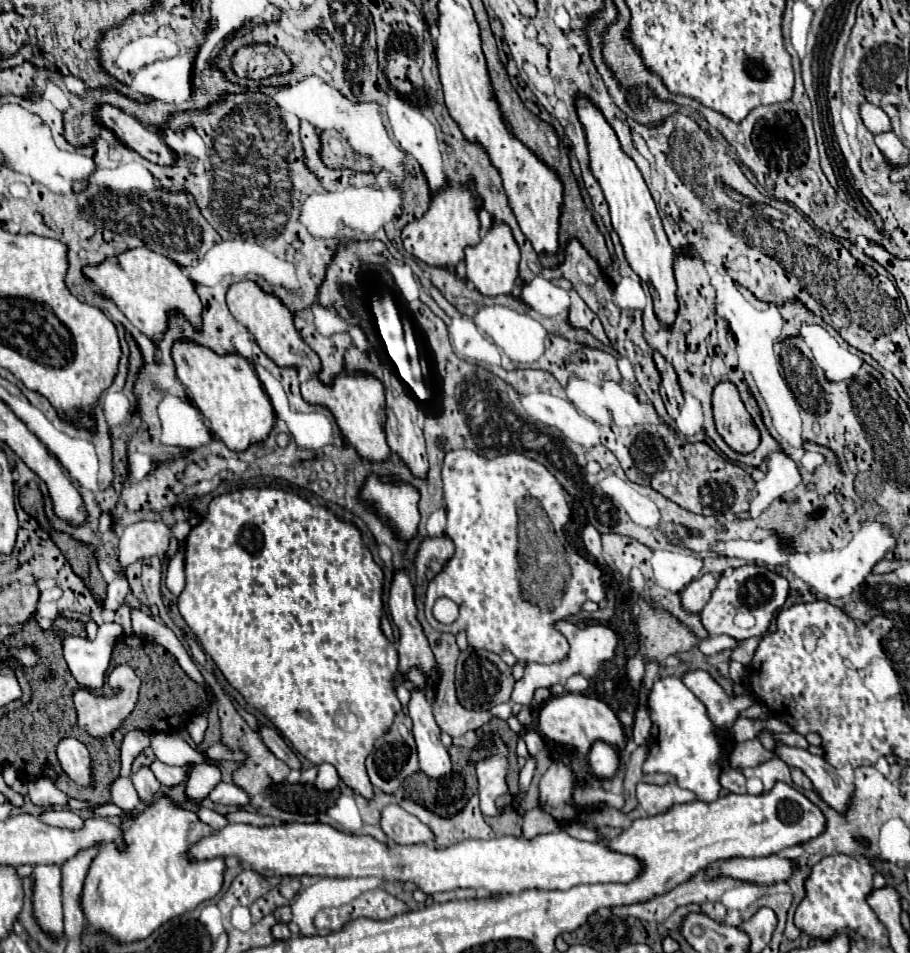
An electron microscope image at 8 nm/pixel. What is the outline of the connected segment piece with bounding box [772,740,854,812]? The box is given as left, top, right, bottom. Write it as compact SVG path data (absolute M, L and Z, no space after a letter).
M776 740L774 756L784 760L788 766L800 768L814 784L814 790L838 812L844 812L848 808L848 800L852 794L852 784L844 782L842 776L832 768L822 756L814 756L808 750L788 746L780 740Z

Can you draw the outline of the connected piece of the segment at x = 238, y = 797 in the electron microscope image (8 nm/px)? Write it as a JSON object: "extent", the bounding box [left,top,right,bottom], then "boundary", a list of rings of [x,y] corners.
{"extent":[210,780,250,808],"boundary":[[[220,780],[216,784],[216,788],[210,792],[210,800],[214,804],[238,806],[238,808],[248,808],[248,804],[250,804],[250,798],[242,788],[238,788],[232,782],[224,782],[224,780]]]}

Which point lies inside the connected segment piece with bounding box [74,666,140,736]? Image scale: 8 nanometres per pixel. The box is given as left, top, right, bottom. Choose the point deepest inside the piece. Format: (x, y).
(99, 715)

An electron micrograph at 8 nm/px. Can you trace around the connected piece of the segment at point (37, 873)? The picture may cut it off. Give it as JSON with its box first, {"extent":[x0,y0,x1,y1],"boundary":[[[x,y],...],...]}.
{"extent":[34,864,62,934],"boundary":[[[42,864],[34,868],[34,916],[38,924],[54,934],[62,934],[62,888],[60,866]]]}

